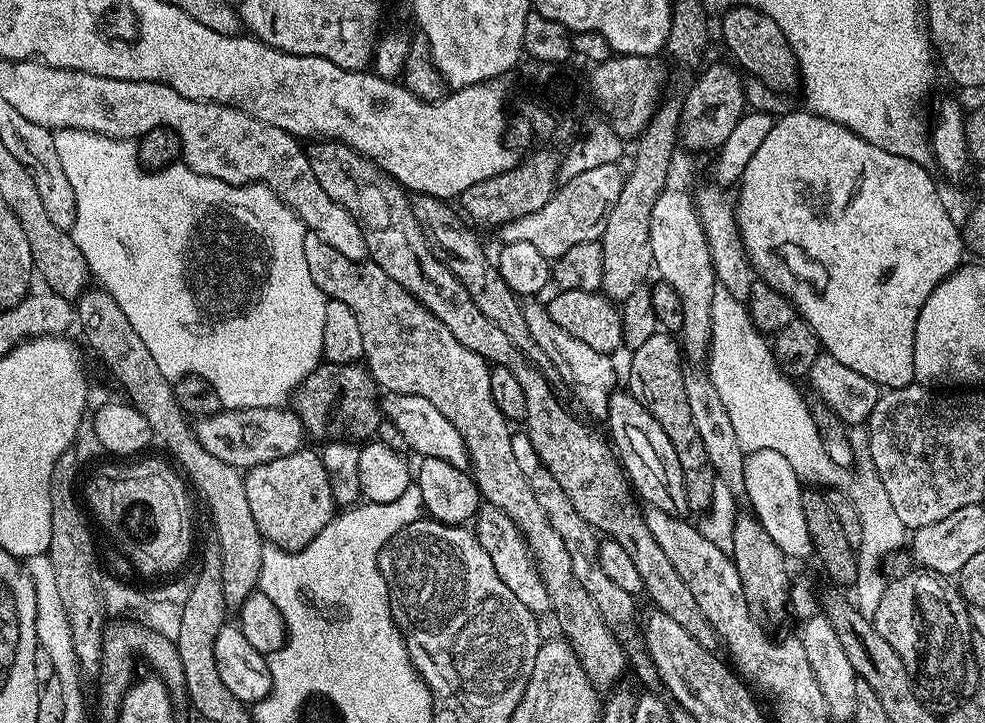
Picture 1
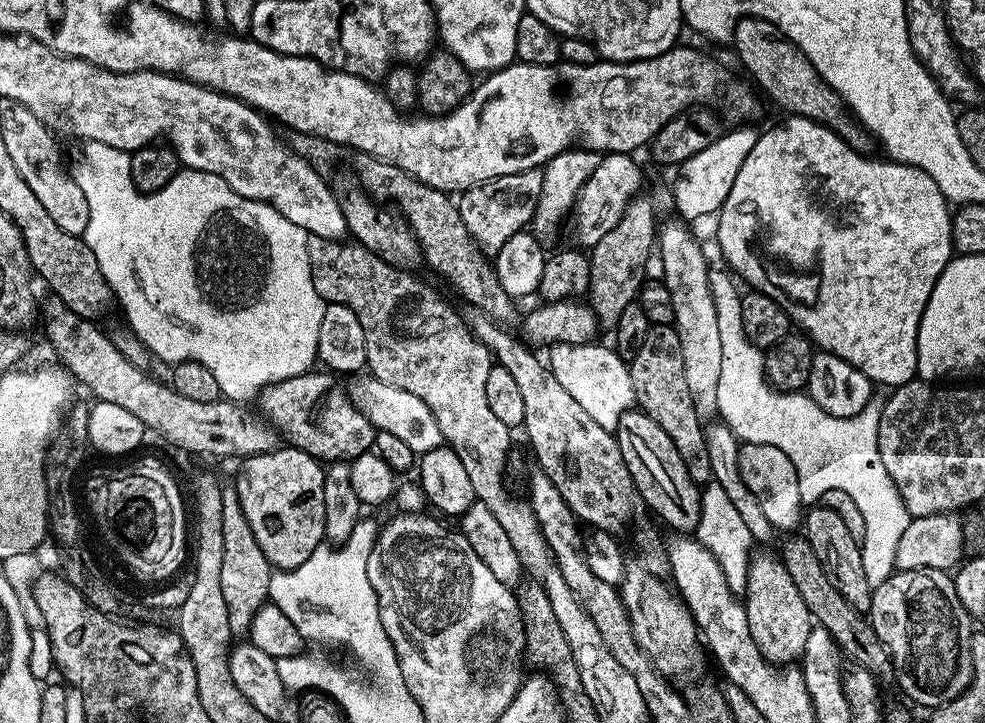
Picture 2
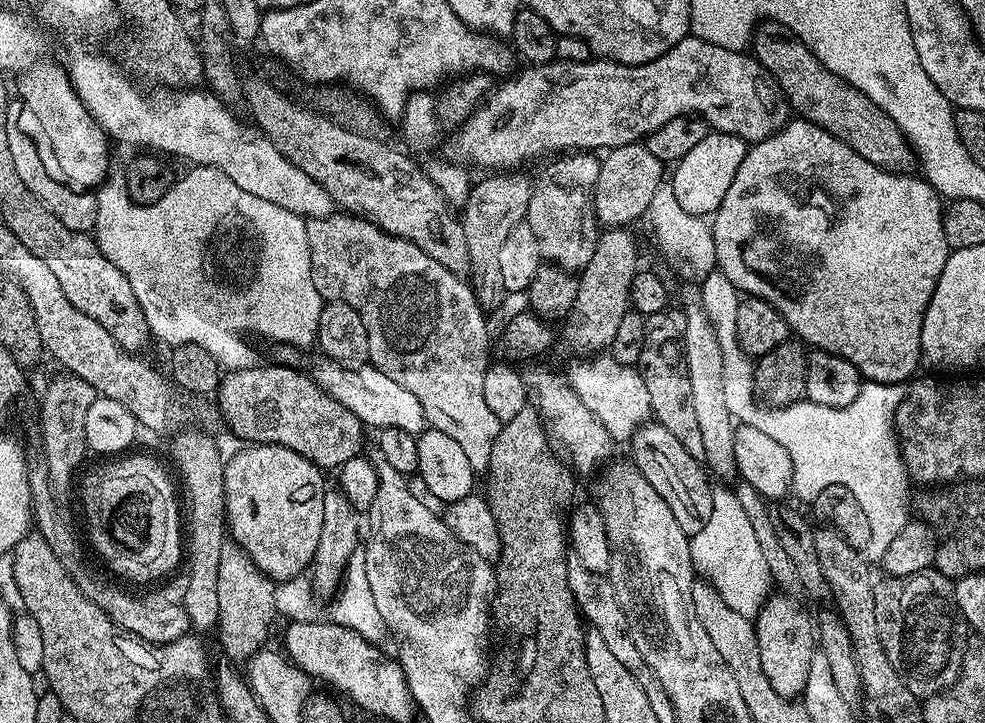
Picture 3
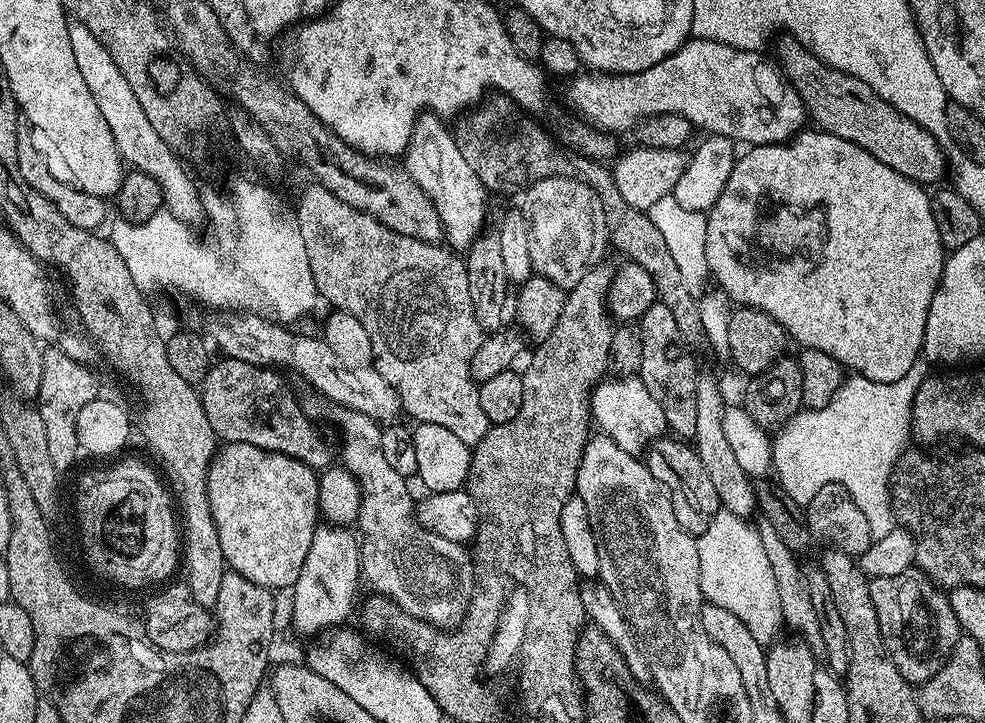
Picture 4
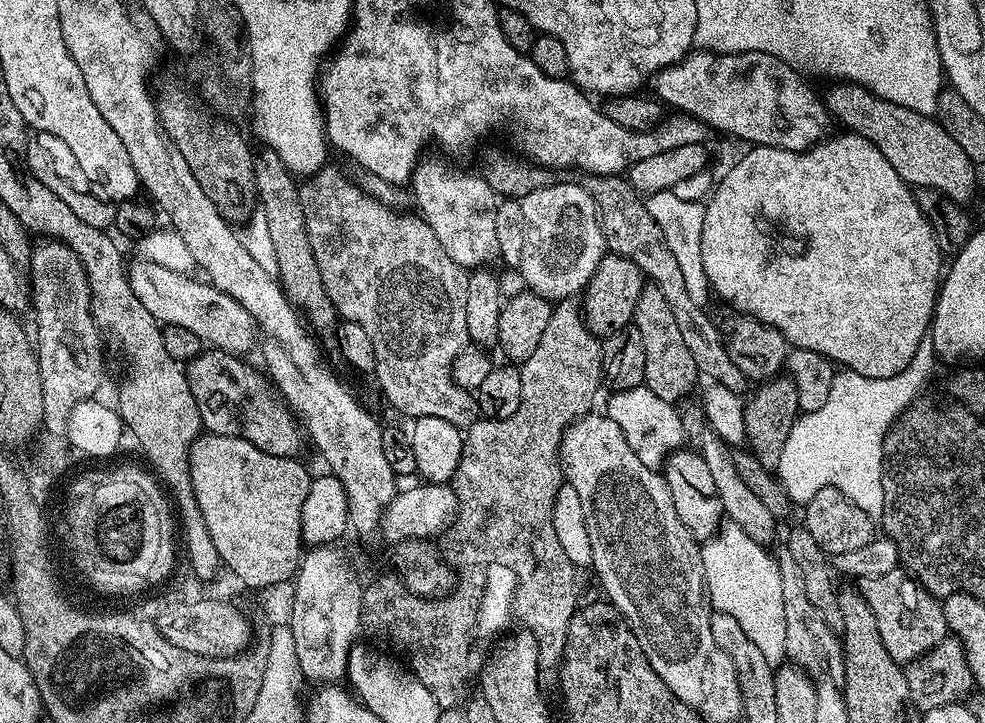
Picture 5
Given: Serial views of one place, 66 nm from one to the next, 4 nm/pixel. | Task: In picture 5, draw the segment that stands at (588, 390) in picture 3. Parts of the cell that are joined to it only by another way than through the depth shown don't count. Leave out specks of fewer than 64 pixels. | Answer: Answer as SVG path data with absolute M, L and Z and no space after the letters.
M647 386L631 388L625 392L613 391L611 395L606 415L614 422L618 422L618 430L622 430L626 442L630 442L630 450L638 454L638 459L645 466L663 469L668 453L677 451L686 444L684 420L676 413L677 405L658 398L658 394L654 394L654 390Z

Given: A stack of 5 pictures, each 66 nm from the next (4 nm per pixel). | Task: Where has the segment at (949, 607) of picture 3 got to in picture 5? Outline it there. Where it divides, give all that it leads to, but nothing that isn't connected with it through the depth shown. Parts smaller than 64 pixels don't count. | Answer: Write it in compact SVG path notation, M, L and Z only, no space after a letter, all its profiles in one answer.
M897 570L878 578L860 580L858 591L870 610L874 610L878 618L878 630L882 634L882 646L890 650L890 658L894 658L897 664L911 665L913 660L920 659L949 639L943 603L930 595L921 584L917 584L907 571Z

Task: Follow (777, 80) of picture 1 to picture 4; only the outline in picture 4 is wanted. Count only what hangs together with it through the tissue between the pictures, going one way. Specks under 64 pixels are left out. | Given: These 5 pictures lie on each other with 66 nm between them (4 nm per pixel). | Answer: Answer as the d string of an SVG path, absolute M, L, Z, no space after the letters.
M791 34L779 35L777 42L776 56L774 55L775 63L784 73L793 90L802 98L805 113L810 117L811 123L812 120L816 123L813 125L819 131L834 134L846 142L854 142L854 146L862 146L862 150L866 150L874 158L878 158L878 162L890 166L890 170L916 181L921 186L929 186L928 184L934 183L943 174L944 156L940 153L939 146L936 145L939 144L937 137L931 136L925 128L918 126L918 122L914 122L903 116L898 110L894 110L894 106L890 106L890 102L878 98L878 94L874 94L874 90L870 90L870 86L866 86L866 82L845 72L839 72L829 64L823 64L795 36Z

